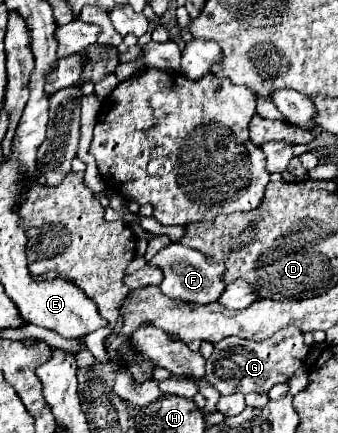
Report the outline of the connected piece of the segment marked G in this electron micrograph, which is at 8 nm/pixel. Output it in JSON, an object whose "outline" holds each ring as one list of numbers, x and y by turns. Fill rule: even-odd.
{"outline":[[287,326,263,342,229,336,215,344,213,354,205,364,205,380,211,382,223,396,233,392,267,394,275,384,287,382,297,372,297,368,305,362,307,352,309,346,303,342,303,334,295,326]]}

